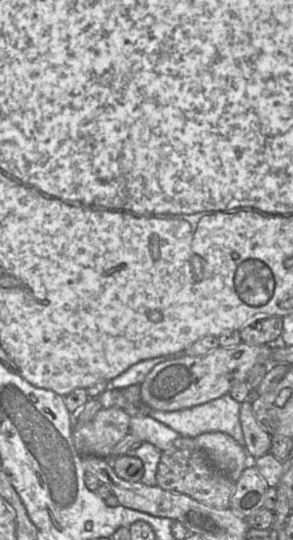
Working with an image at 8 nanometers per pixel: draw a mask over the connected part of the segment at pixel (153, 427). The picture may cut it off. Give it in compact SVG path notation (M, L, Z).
M133 416L129 423L129 433L148 442L160 451L167 449L177 438L179 433L149 416Z

